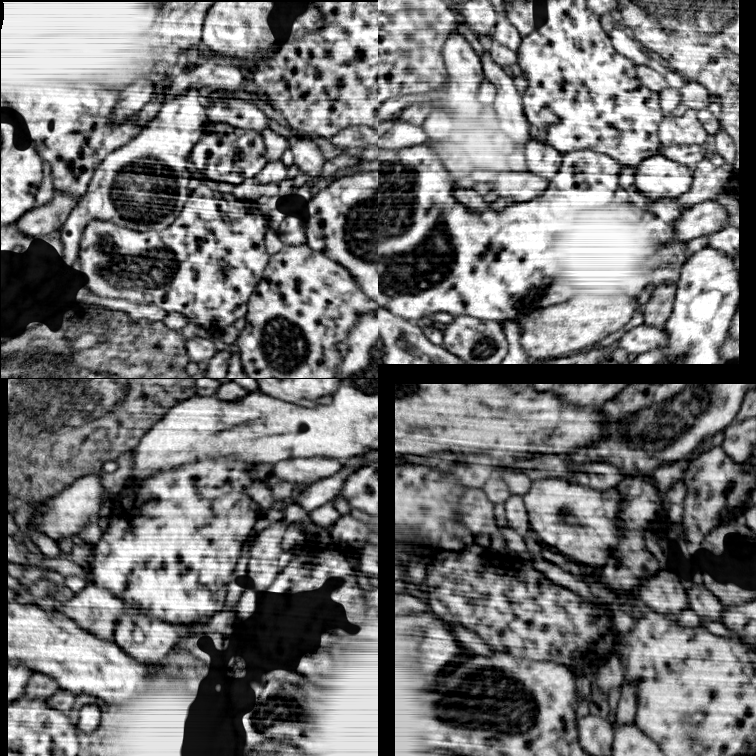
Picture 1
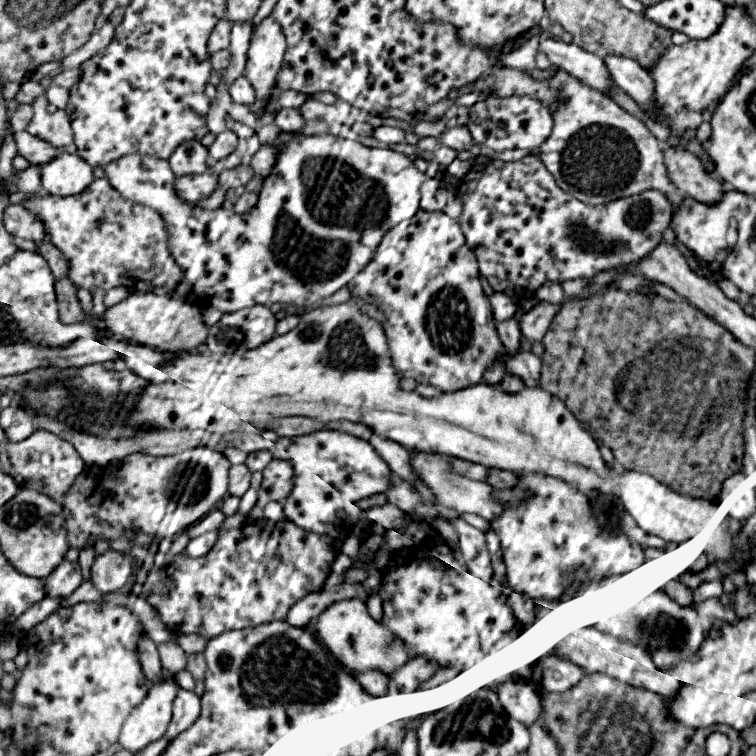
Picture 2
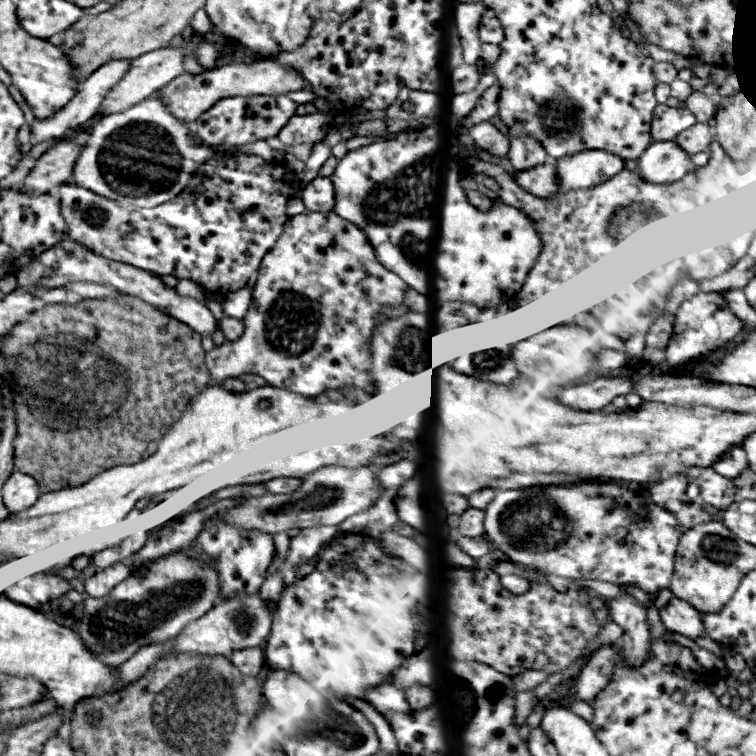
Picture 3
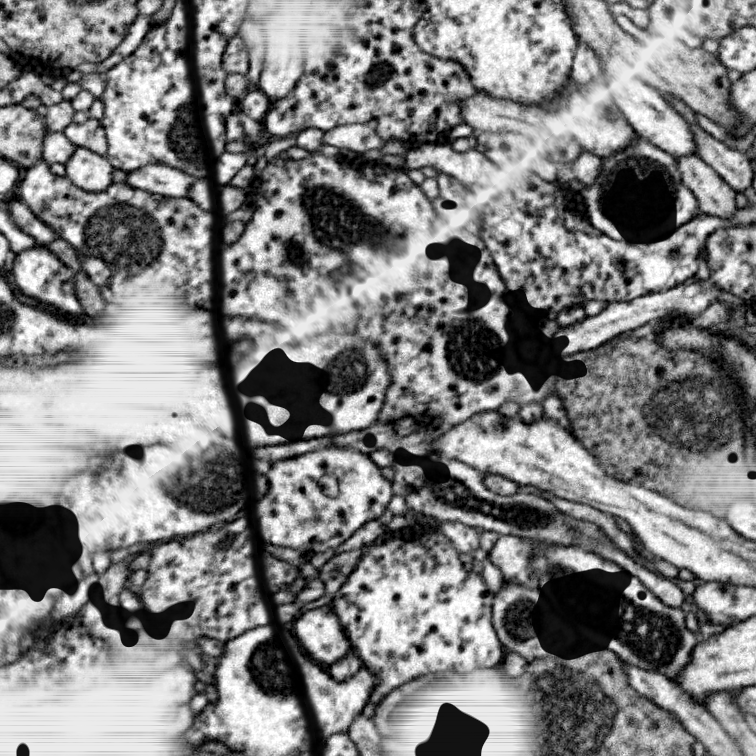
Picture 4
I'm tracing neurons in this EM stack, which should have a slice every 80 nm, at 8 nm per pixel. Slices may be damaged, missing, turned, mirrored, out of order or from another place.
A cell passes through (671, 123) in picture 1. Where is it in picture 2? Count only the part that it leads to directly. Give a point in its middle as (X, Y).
(55, 129)

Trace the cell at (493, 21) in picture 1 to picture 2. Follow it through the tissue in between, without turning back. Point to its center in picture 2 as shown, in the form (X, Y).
(242, 3)

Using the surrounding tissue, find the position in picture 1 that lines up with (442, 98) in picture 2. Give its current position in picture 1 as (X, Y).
(295, 123)

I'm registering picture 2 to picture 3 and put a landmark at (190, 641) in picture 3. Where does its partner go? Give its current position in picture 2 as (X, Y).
(617, 663)

